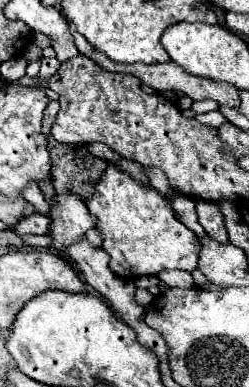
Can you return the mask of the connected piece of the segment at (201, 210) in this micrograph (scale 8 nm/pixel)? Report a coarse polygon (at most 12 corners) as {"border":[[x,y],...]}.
{"border":[[199,200],[199,224],[217,242],[229,242],[223,216],[213,202]]}

